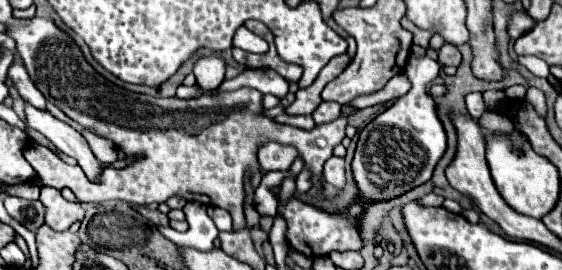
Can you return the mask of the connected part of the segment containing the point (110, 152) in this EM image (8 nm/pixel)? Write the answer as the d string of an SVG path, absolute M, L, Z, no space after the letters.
M83 128L83 138L85 140L91 140L91 152L95 156L101 156L101 162L113 164L117 160L117 148L115 148L115 144L111 140L105 140L101 136L95 136L87 128Z

